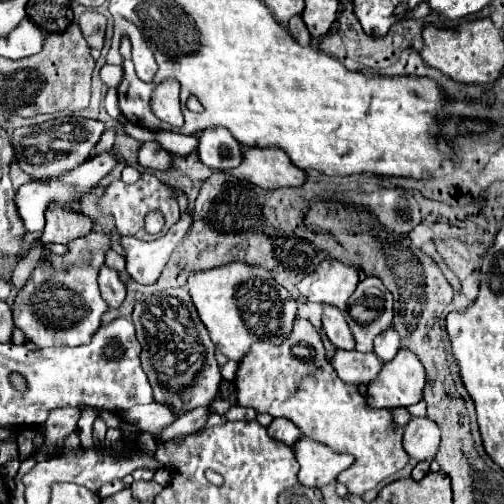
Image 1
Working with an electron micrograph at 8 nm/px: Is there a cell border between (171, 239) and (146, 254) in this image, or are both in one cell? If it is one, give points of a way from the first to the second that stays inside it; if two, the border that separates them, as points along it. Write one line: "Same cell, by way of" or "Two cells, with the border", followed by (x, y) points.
Same cell, by way of (160, 252)

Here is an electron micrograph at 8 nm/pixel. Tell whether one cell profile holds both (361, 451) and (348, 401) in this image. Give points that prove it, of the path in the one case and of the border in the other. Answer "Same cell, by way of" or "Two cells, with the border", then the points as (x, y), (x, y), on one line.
Same cell, by way of (353, 426)

